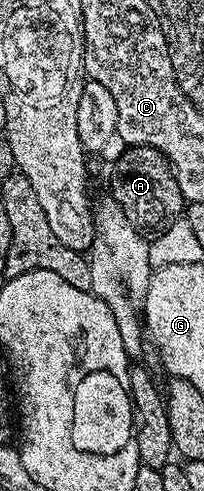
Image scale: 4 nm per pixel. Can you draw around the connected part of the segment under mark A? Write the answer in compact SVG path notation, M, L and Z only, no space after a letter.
M149 144L128 146L111 168L111 199L115 200L116 205L124 211L126 218L135 226L137 232L159 234L165 232L175 220L181 219L186 201L176 176L172 173L172 166L167 156L163 156Z

